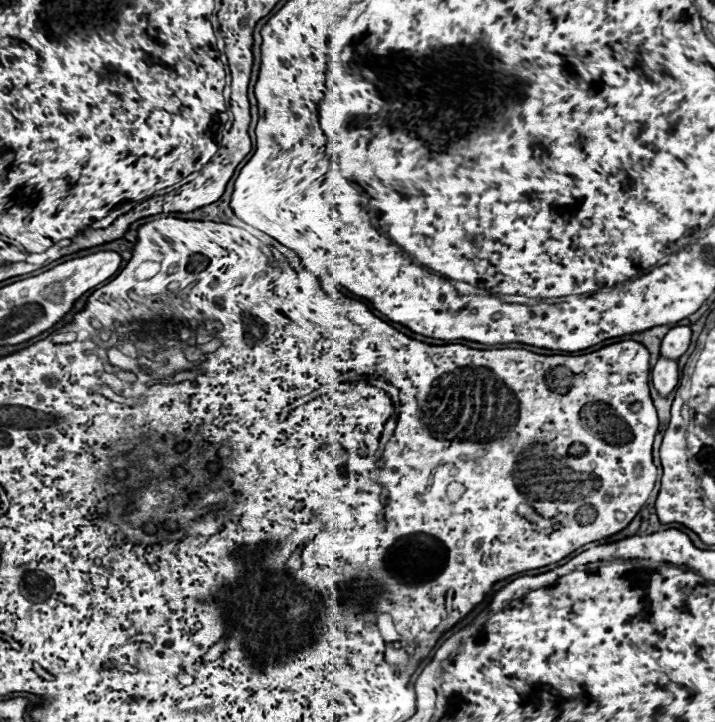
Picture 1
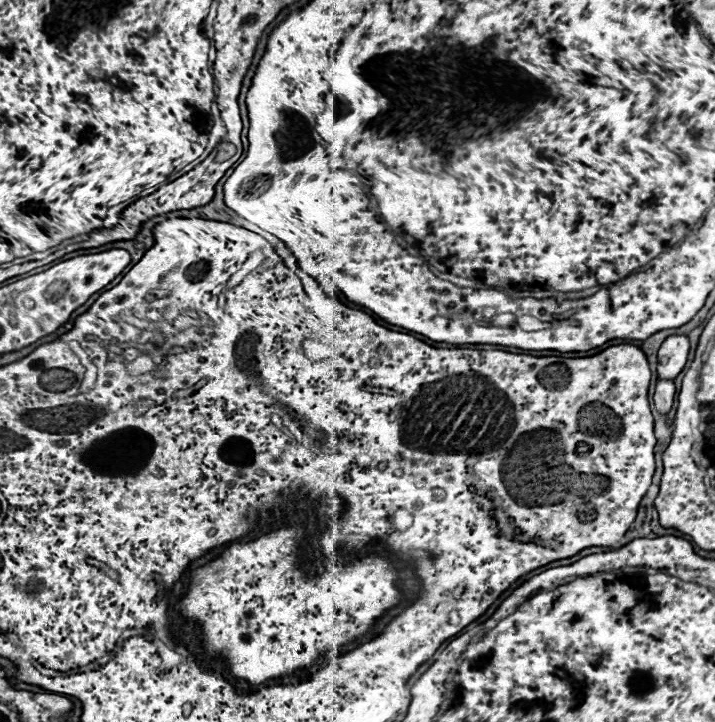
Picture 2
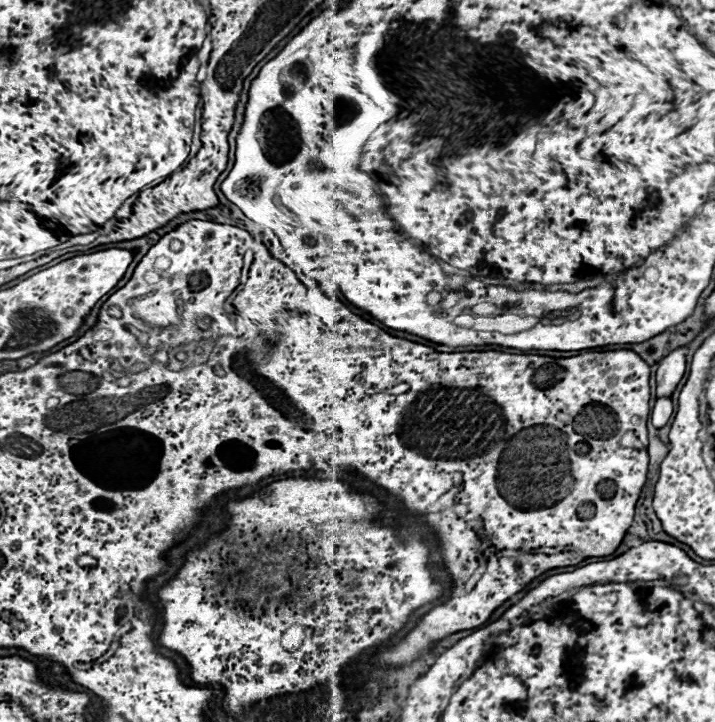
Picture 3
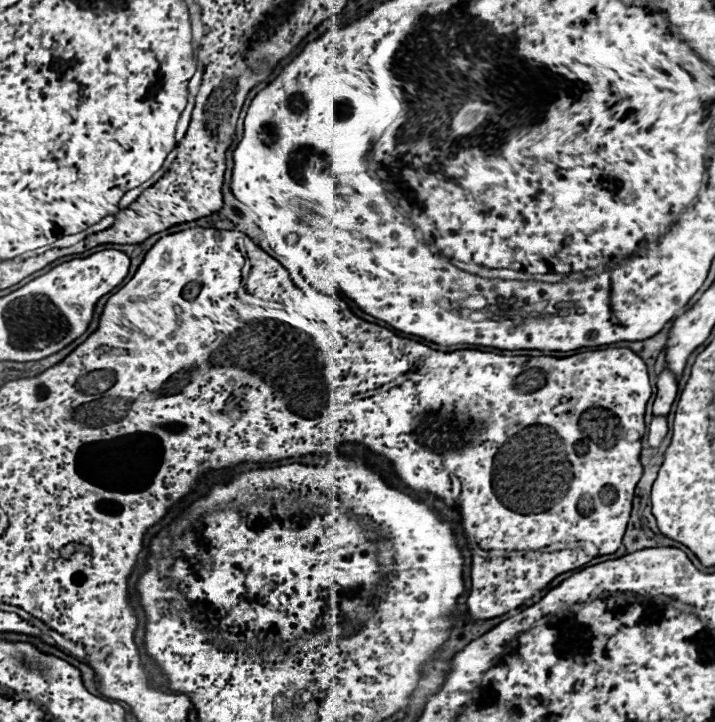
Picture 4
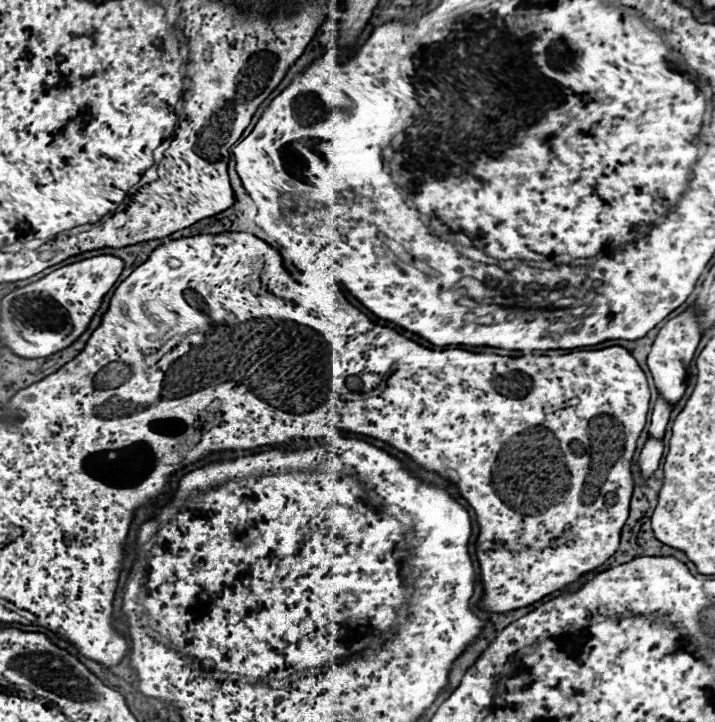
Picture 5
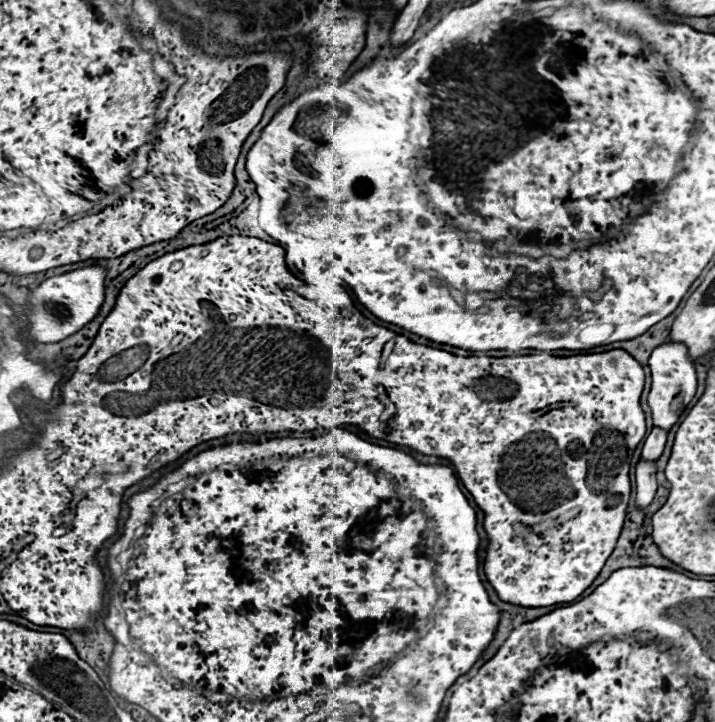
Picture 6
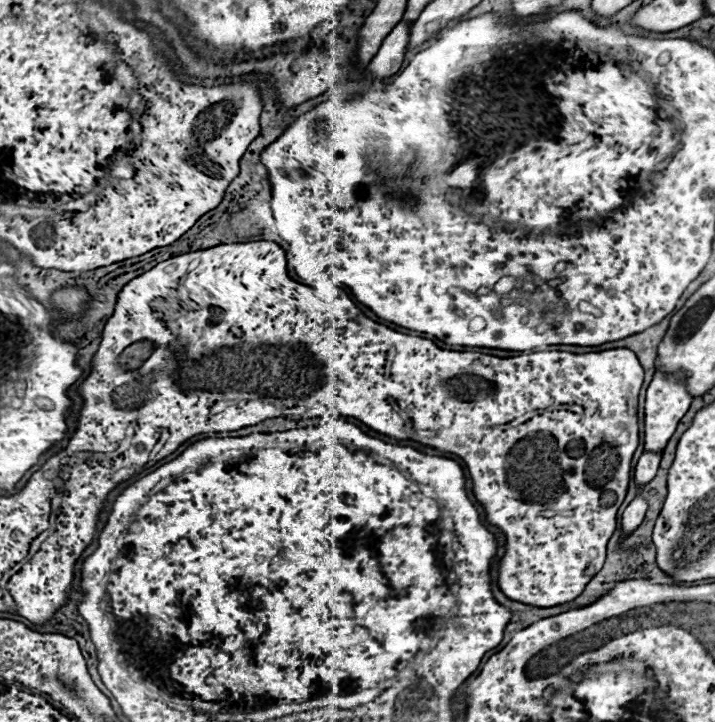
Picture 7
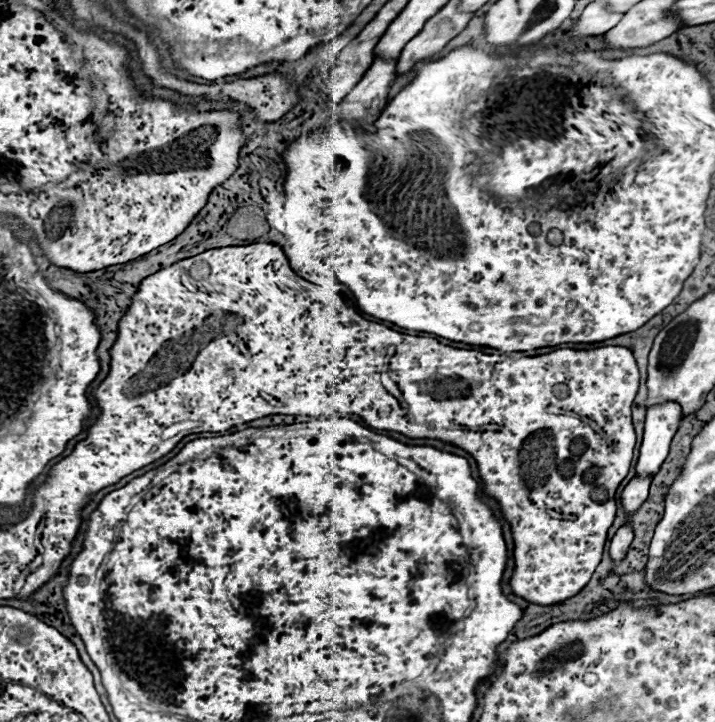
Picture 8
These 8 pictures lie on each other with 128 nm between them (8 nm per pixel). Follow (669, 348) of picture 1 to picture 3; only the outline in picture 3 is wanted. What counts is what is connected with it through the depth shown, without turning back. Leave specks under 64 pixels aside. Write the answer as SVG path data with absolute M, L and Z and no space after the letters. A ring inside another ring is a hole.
M678 346L662 356L656 372L656 394L670 396L686 372L686 346Z

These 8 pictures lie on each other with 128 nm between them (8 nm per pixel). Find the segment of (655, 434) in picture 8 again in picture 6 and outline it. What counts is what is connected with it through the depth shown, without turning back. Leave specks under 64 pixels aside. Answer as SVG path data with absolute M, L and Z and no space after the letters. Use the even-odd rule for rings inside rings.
M664 340L660 346L652 350L648 366L652 370L652 390L648 396L652 420L654 426L660 426L668 432L676 424L680 412L690 404L696 392L696 370L688 358L688 348L682 342L672 342L672 340Z

